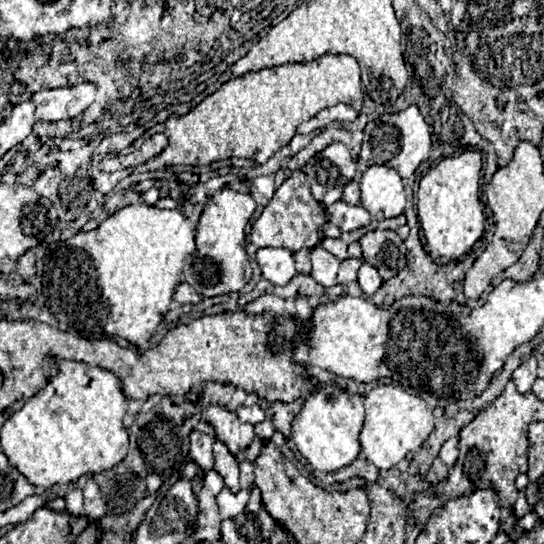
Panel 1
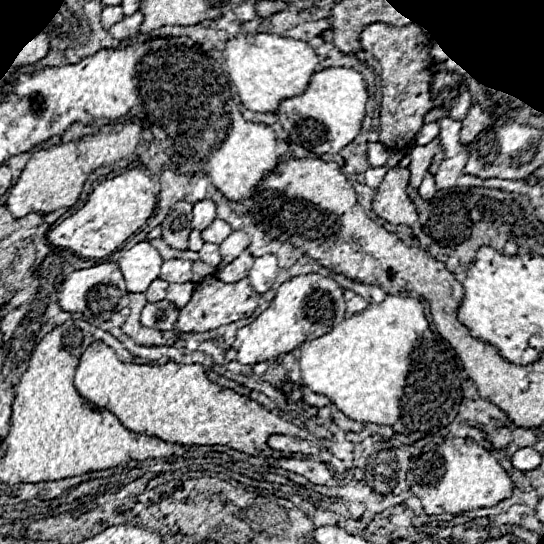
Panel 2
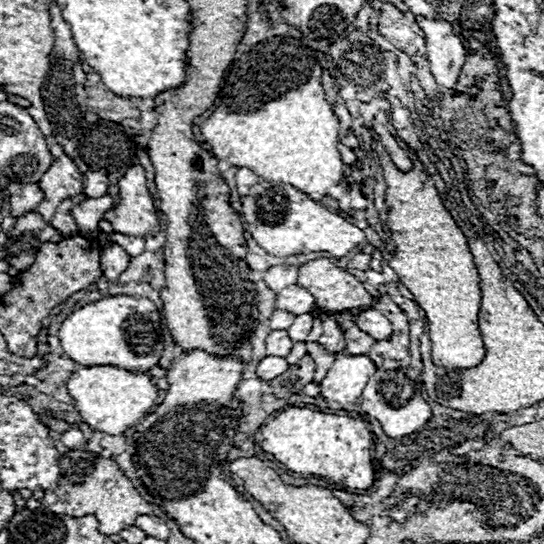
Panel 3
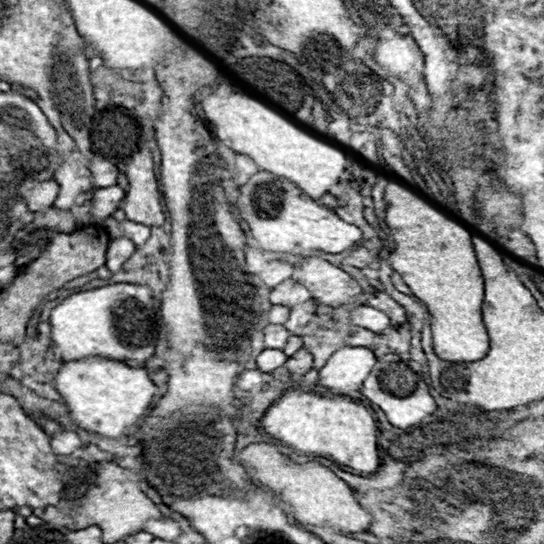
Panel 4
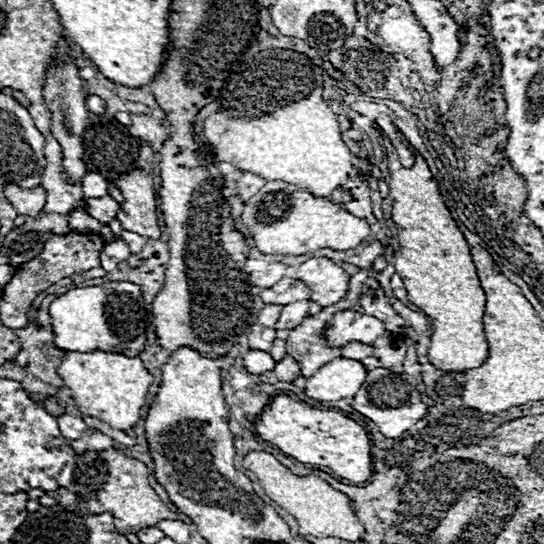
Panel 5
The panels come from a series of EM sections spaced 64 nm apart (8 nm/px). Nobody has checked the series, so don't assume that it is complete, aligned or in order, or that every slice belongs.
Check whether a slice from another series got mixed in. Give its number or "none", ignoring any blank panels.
none

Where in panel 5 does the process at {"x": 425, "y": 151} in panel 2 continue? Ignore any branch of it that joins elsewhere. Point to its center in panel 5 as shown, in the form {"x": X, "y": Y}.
{"x": 102, "y": 211}

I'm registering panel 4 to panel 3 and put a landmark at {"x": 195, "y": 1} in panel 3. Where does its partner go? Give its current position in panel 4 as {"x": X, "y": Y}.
{"x": 179, "y": 2}

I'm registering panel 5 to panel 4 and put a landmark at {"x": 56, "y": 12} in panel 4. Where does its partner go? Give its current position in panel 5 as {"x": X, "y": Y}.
{"x": 43, "y": 20}

